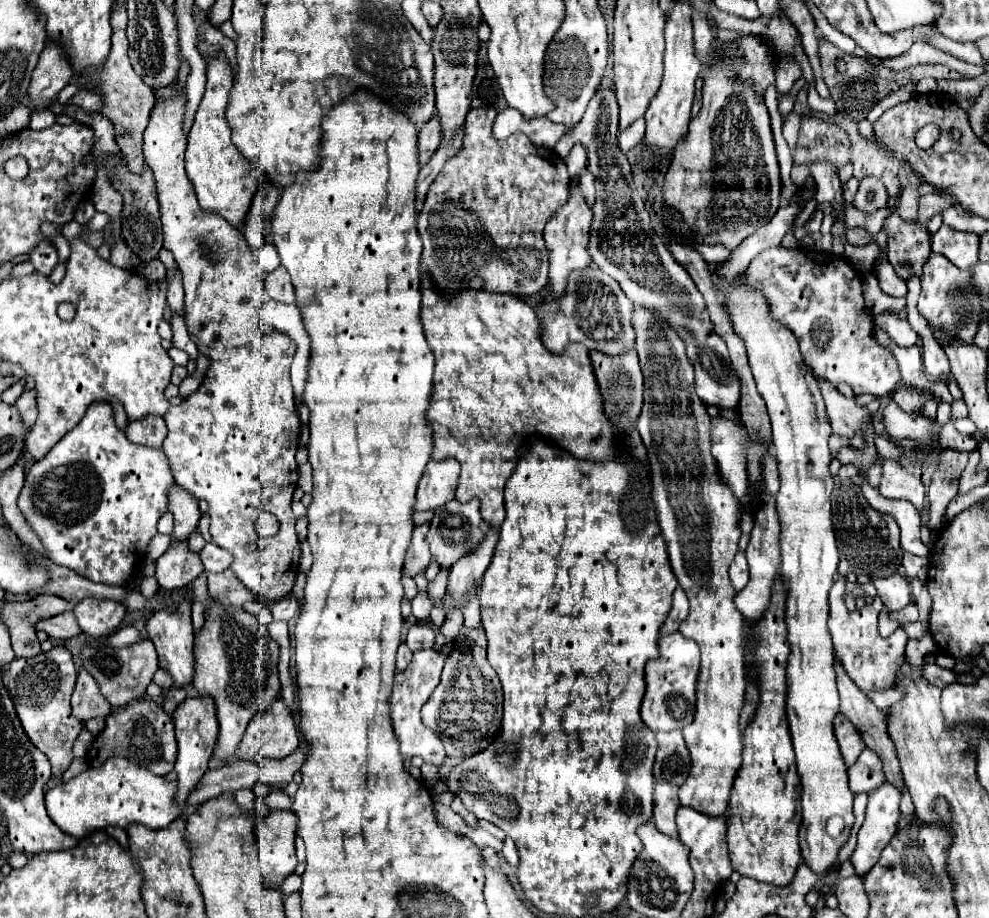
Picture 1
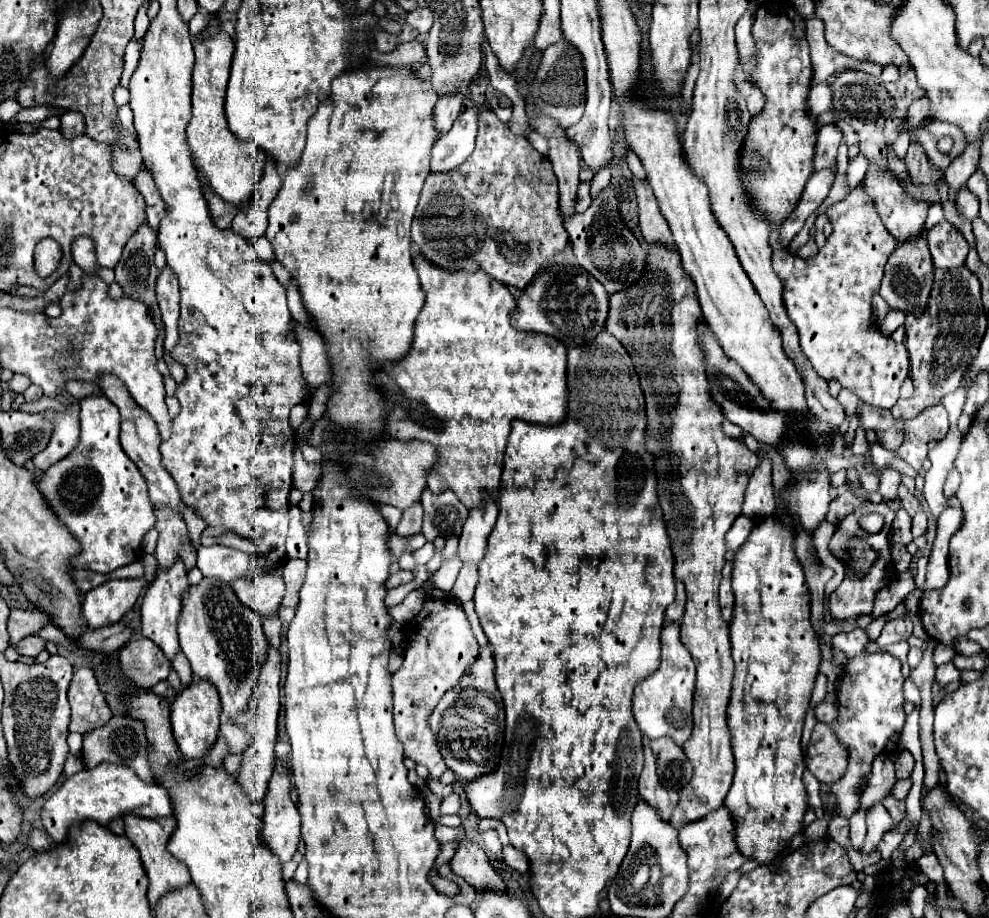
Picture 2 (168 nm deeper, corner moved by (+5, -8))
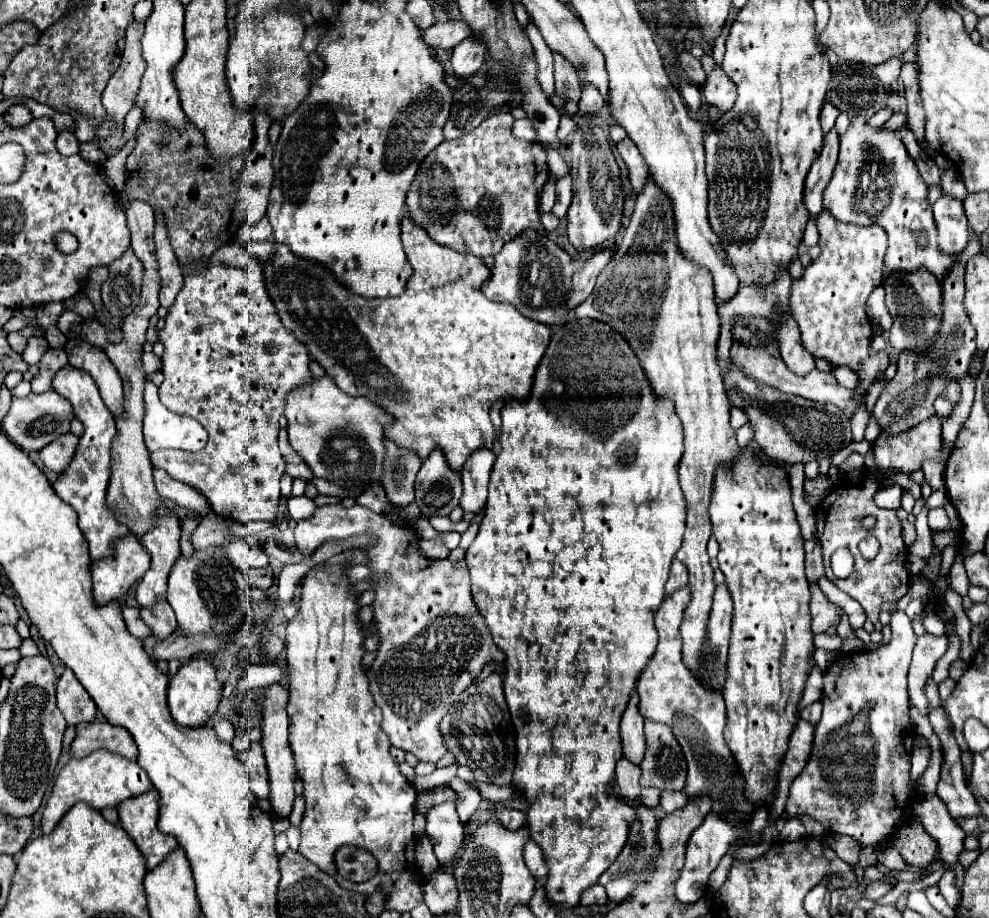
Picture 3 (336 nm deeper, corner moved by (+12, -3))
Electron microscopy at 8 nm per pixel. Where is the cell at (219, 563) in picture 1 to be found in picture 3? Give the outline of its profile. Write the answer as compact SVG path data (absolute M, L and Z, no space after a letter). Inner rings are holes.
M251 536L251 546L249 546L249 542L241 540L241 542L227 544L223 548L227 552L227 558L235 566L239 566L243 574L246 574L249 568L259 568L268 565L267 558L263 554L263 546L265 546L263 540L259 540L257 536Z

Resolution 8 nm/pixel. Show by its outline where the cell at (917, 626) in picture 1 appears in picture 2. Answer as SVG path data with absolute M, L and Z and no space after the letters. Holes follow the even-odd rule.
M892 619L884 625L880 637L875 642L880 645L880 649L886 649L892 643L906 641L910 635L912 635L912 621L910 619Z

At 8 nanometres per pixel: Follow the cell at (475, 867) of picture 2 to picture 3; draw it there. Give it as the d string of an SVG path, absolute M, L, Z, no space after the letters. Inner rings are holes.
M443 802L427 812L425 834L433 844L433 852L441 864L453 862L457 850L465 842L465 828L457 816L455 802Z

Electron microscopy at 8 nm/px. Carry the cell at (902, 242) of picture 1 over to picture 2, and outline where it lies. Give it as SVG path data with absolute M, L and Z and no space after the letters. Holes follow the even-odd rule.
M918 235L916 239L904 241L896 245L896 251L890 255L884 271L884 279L880 285L880 295L882 299L900 311L910 311L910 313L920 313L928 305L928 295L932 289L932 259L928 251L928 243L924 235Z

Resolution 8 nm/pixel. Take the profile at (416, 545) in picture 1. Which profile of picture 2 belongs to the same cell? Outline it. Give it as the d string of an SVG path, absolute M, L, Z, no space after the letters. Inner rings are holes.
M416 503L416 507L404 511L402 521L396 527L396 535L404 537L404 539L410 539L412 535L420 533L420 527L422 527L422 505Z

